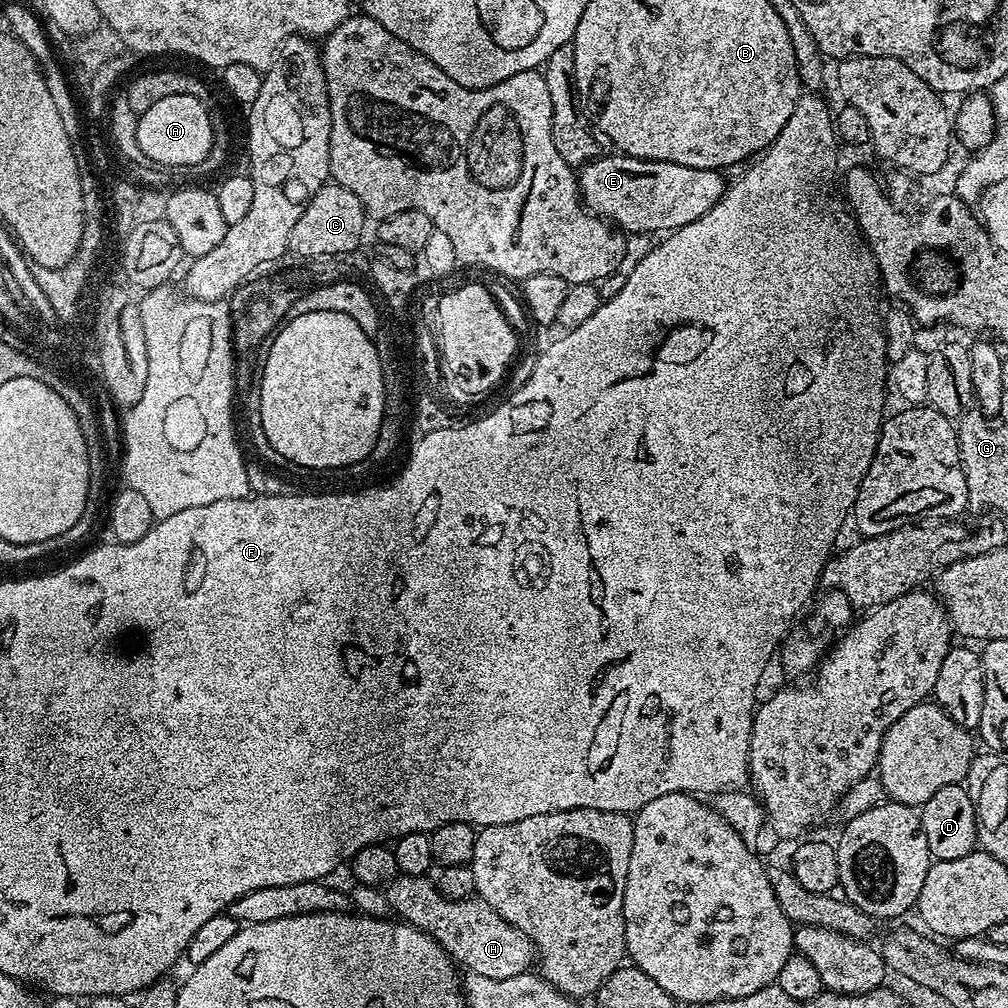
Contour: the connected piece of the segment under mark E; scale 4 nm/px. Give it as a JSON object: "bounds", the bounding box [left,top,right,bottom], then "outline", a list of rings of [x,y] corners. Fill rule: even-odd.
{"bounds":[578,154,726,234],"outline":[[[602,154],[578,172],[580,199],[594,216],[611,222],[625,234],[660,232],[667,234],[686,226],[719,202],[726,180],[714,168],[691,168],[661,160],[639,160],[637,156]]]}

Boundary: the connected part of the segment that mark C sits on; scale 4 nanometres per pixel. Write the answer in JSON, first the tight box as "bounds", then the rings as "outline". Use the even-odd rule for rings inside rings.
{"bounds":[288,182,364,258],"outline":[[[335,182],[323,184],[304,205],[298,222],[294,222],[294,230],[288,239],[289,249],[293,253],[296,251],[300,258],[343,257],[343,252],[350,251],[359,242],[364,220],[364,208],[350,190]]]}

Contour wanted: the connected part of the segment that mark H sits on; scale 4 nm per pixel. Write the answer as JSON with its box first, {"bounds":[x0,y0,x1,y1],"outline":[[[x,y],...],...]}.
{"bounds":[383,874,537,978],"outline":[[[397,874],[388,881],[383,891],[390,902],[392,912],[401,921],[412,924],[415,928],[421,928],[427,936],[433,936],[453,961],[460,966],[465,964],[468,967],[467,971],[471,974],[482,974],[484,978],[514,978],[518,974],[529,971],[537,959],[536,948],[533,946],[532,940],[526,938],[526,934],[522,934],[522,930],[510,926],[510,922],[501,918],[485,900],[479,898],[453,899],[451,896],[444,896],[428,876]]]}

